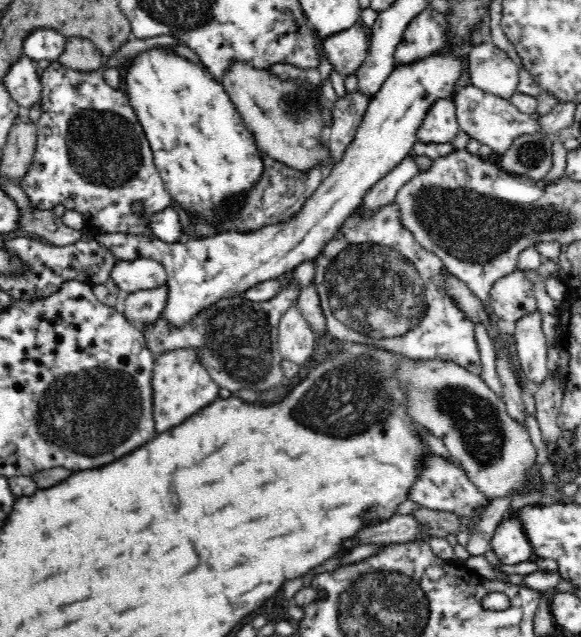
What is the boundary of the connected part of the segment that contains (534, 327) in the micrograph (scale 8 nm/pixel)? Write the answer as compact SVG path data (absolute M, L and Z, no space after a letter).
M540 311L536 314L527 314L512 325L522 369L526 373L528 382L537 386L549 376L549 369L546 367L547 349L546 337L542 331L542 316Z

